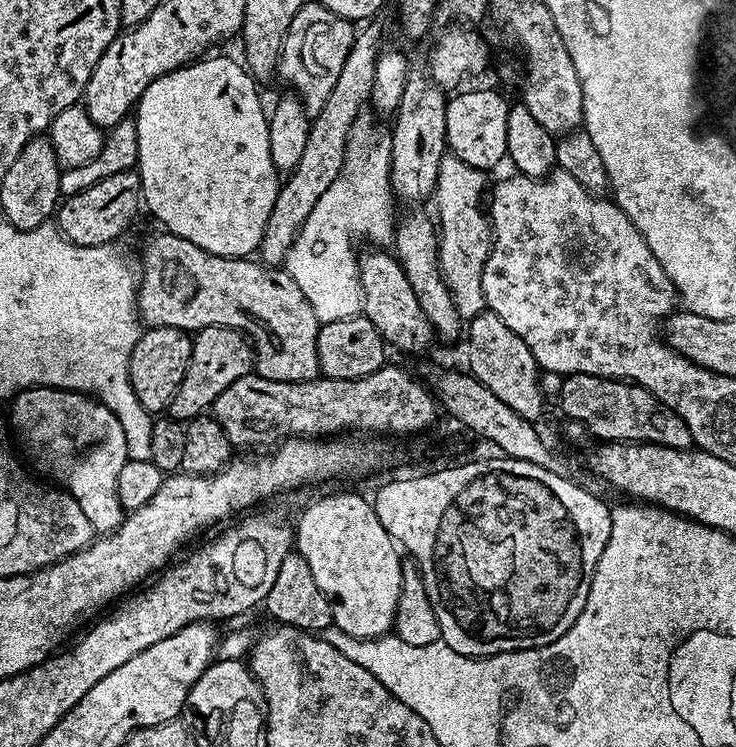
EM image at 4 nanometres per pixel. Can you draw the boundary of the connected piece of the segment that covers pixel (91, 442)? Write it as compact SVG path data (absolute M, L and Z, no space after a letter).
M25 388L11 397L10 404L11 427L32 455L35 471L53 476L57 480L53 481L72 495L74 502L82 506L82 514L90 518L93 533L114 531L126 515L118 498L118 474L128 460L122 422L99 400L68 388Z

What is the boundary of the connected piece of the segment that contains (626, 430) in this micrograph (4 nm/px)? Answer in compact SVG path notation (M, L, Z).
M574 374L563 377L560 383L560 408L568 420L576 420L586 429L587 435L597 436L600 442L635 442L638 444L661 444L667 448L688 450L693 447L690 426L670 406L666 406L650 390L627 380L611 380L594 374Z

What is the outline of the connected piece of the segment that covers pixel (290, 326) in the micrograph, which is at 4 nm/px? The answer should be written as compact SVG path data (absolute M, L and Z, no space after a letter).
M160 230L157 236L152 236L144 244L144 253L138 256L138 287L136 289L136 310L140 313L141 321L147 327L157 328L158 326L174 326L182 328L185 332L192 334L206 326L226 326L238 330L242 335L247 336L252 342L254 353L254 372L262 378L270 378L278 382L298 382L299 380L314 380L321 375L320 363L318 362L318 330L321 322L314 314L314 306L306 302L306 294L298 290L298 282L287 270L280 266L269 266L256 258L237 258L235 256L219 256L202 250L202 246L194 246L194 242L186 242L186 238L175 236L167 230Z

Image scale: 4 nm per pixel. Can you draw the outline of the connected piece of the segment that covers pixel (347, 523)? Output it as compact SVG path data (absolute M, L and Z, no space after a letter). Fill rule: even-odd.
M336 492L314 501L294 524L294 548L306 558L318 590L326 594L335 627L363 640L393 631L404 569L394 538L378 522L369 501L352 492Z

